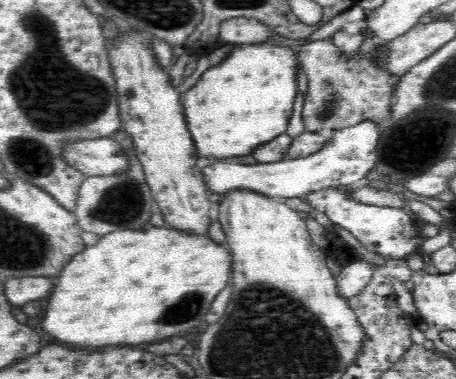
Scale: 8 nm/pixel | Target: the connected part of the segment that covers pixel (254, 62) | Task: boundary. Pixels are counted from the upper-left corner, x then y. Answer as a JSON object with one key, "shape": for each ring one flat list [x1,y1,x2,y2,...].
{"shape":[[266,43,239,45,217,66,207,69,185,94,183,101,185,123,195,144,198,157,216,161,252,154,256,148,284,134,297,95,297,51,293,47,273,46]]}

